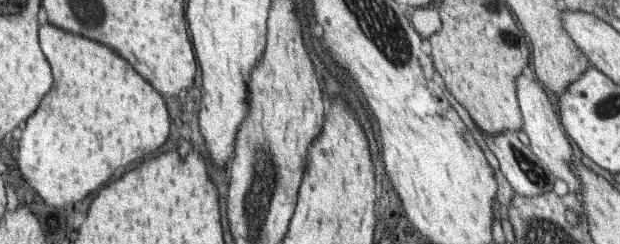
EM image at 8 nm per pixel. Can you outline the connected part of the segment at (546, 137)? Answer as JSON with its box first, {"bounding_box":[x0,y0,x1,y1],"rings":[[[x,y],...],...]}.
{"bounding_box":[516,66,582,195],"rings":[[[528,66],[526,71],[528,71],[526,75],[522,73],[517,78],[516,95],[523,119],[522,129],[530,141],[530,149],[536,160],[543,167],[548,168],[556,180],[562,180],[568,185],[569,193],[579,195],[582,182],[578,181],[578,176],[570,168],[572,146],[570,146],[570,141],[566,137],[566,131],[564,131],[563,124],[561,124],[561,121],[556,116],[544,85],[536,79],[534,69],[530,69]]]}

